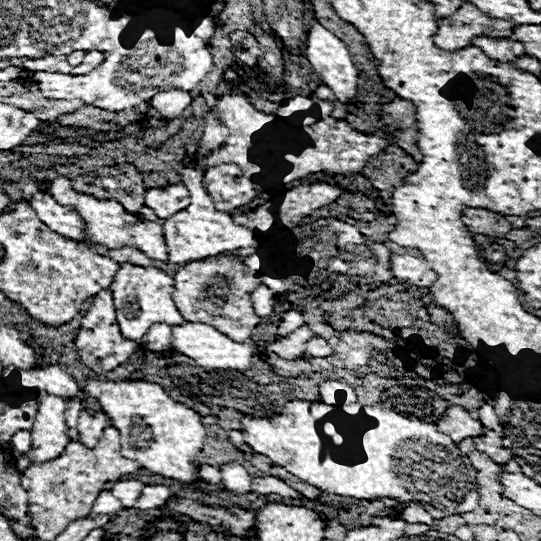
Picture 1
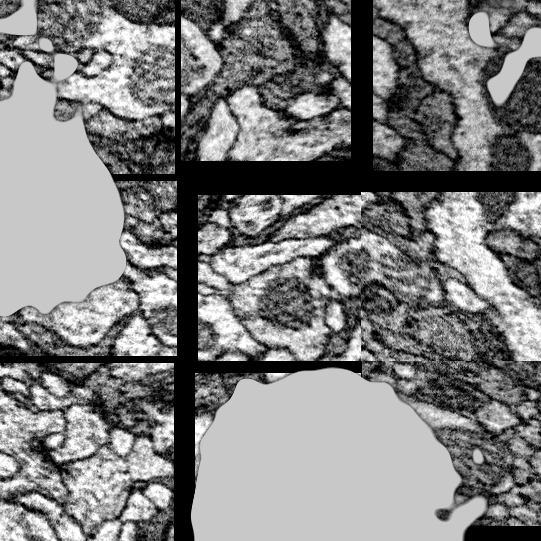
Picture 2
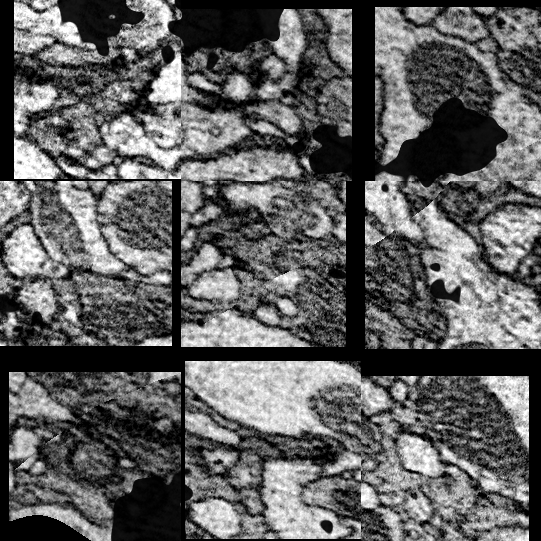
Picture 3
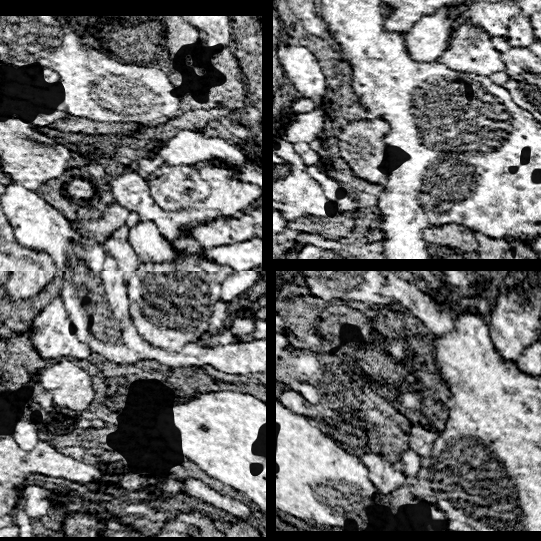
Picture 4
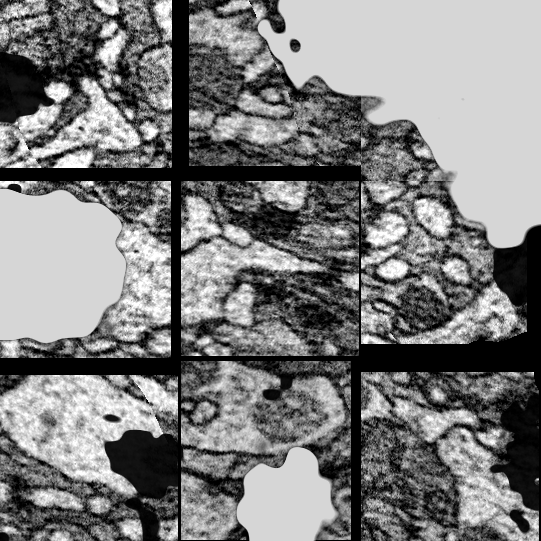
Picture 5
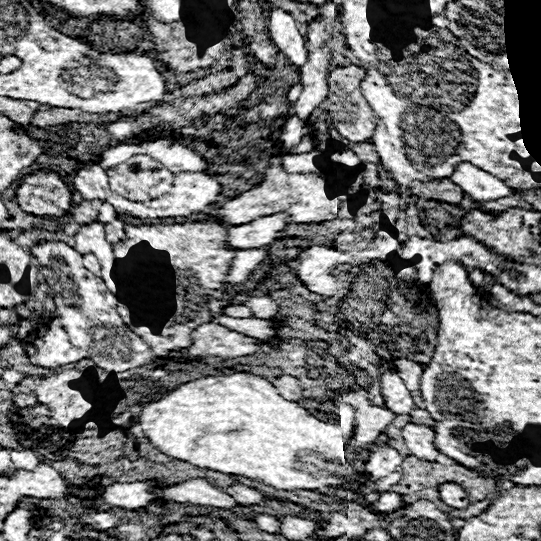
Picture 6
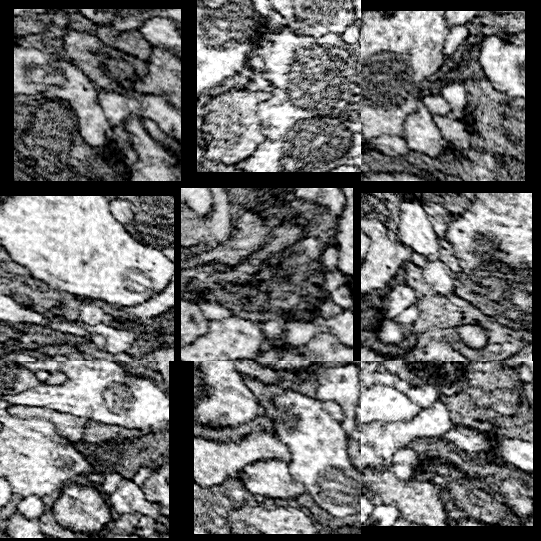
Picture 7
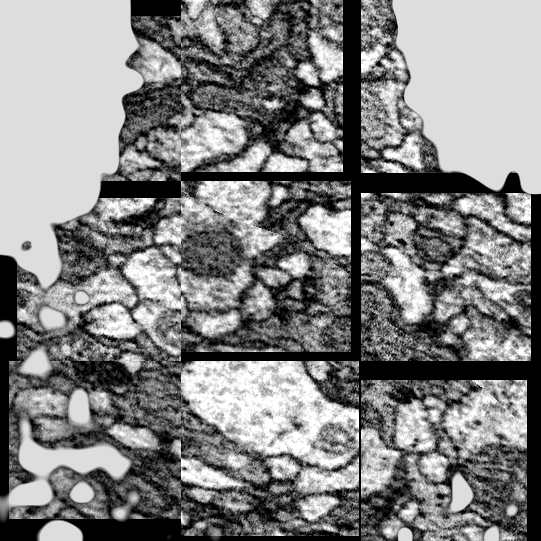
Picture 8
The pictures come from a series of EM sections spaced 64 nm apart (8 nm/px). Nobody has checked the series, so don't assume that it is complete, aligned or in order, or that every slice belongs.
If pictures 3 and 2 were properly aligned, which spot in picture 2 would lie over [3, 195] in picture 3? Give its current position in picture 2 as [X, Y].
[102, 299]

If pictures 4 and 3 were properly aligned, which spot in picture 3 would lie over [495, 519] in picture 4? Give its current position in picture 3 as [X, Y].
[487, 452]

